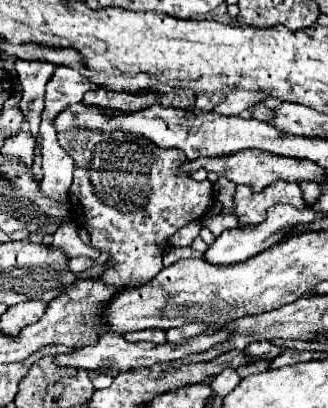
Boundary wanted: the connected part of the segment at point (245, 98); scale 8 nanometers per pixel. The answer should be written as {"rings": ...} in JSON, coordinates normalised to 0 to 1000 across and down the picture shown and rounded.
{"rings":[[[707,221],[695,225],[695,235],[652,265],[652,275],[683,279],[683,284],[726,284],[738,270],[750,270],[756,260],[780,255],[805,245],[805,235],[793,225],[756,225],[756,221]]]}

